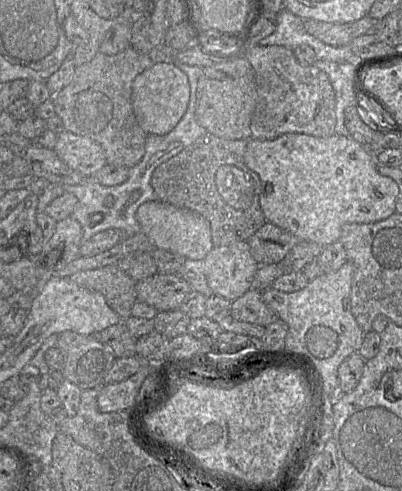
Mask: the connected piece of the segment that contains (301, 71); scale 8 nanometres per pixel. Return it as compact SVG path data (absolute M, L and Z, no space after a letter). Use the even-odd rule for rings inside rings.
M255 44L244 55L254 71L257 91L251 138L272 140L286 133L327 137L335 133L335 93L324 71L315 65L302 65L293 50L280 45Z

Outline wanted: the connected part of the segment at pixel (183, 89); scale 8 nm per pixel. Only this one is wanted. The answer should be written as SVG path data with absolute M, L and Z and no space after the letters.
M173 62L154 64L138 74L132 84L132 106L138 124L147 135L170 132L184 116L190 98L187 75Z

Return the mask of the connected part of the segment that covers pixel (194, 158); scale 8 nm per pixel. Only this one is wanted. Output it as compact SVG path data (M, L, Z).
M207 132L156 167L152 174L158 200L206 218L214 246L247 241L267 222L260 206L259 176L244 163L247 140L229 140Z

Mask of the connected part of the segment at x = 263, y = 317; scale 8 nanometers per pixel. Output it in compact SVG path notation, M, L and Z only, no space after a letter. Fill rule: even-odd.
M248 290L231 302L231 315L234 319L261 326L268 326L277 319L276 314L265 304L262 292Z

